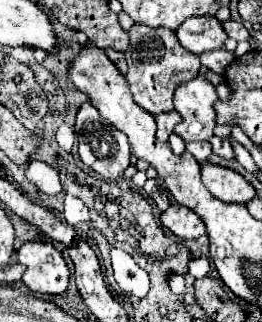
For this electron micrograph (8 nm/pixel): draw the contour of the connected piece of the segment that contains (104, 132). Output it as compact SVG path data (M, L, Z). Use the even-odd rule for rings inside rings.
M86 101L78 109L74 131L76 131L76 137L78 137L78 153L80 153L80 159L82 159L84 165L96 169L98 173L106 171L110 181L116 181L116 179L120 179L124 175L126 167L130 165L130 145L128 145L128 137L122 131L118 131L118 129L110 129L108 123L100 117L98 109L90 101Z

